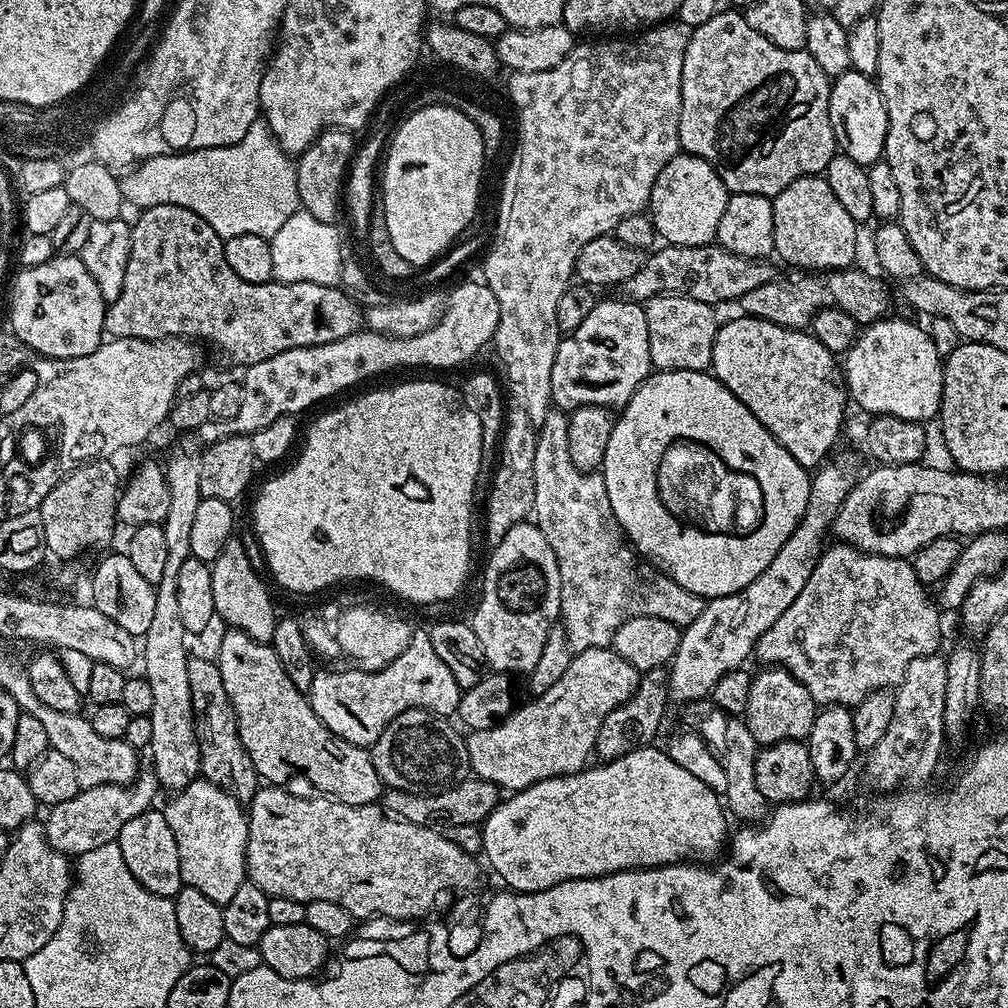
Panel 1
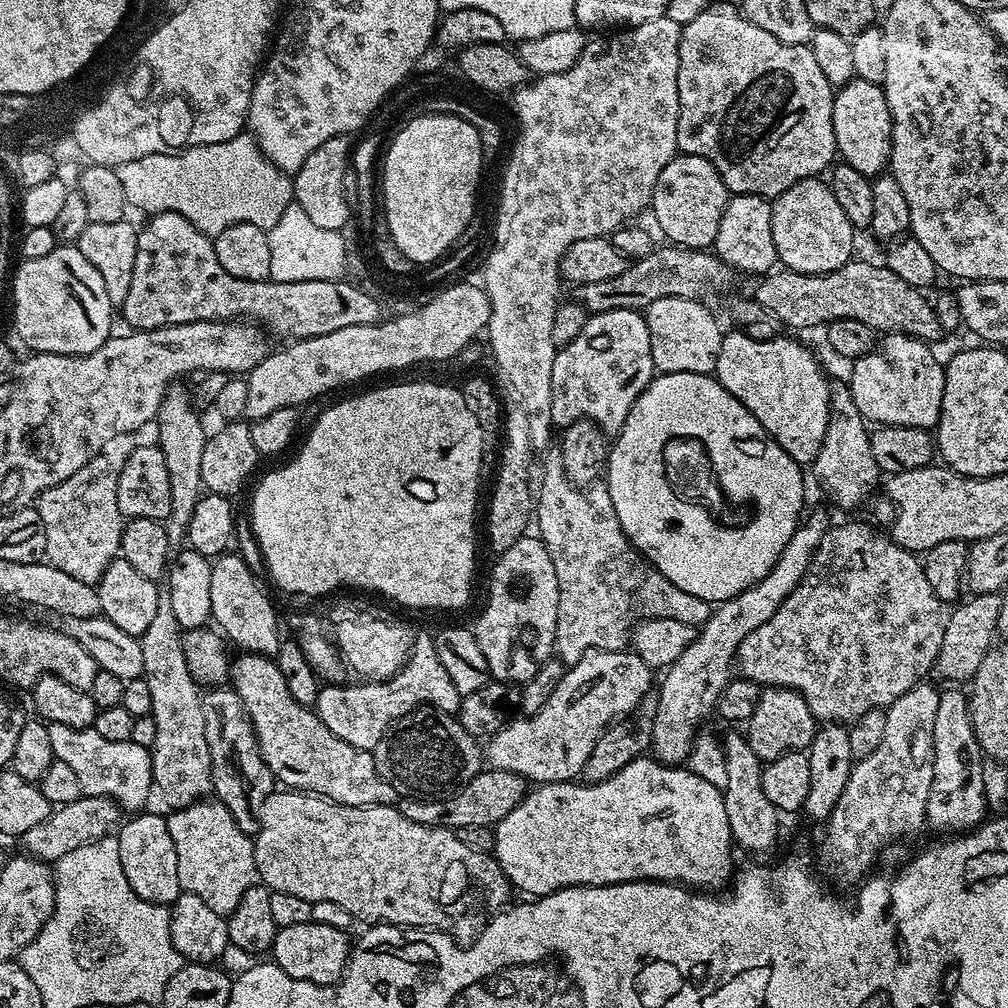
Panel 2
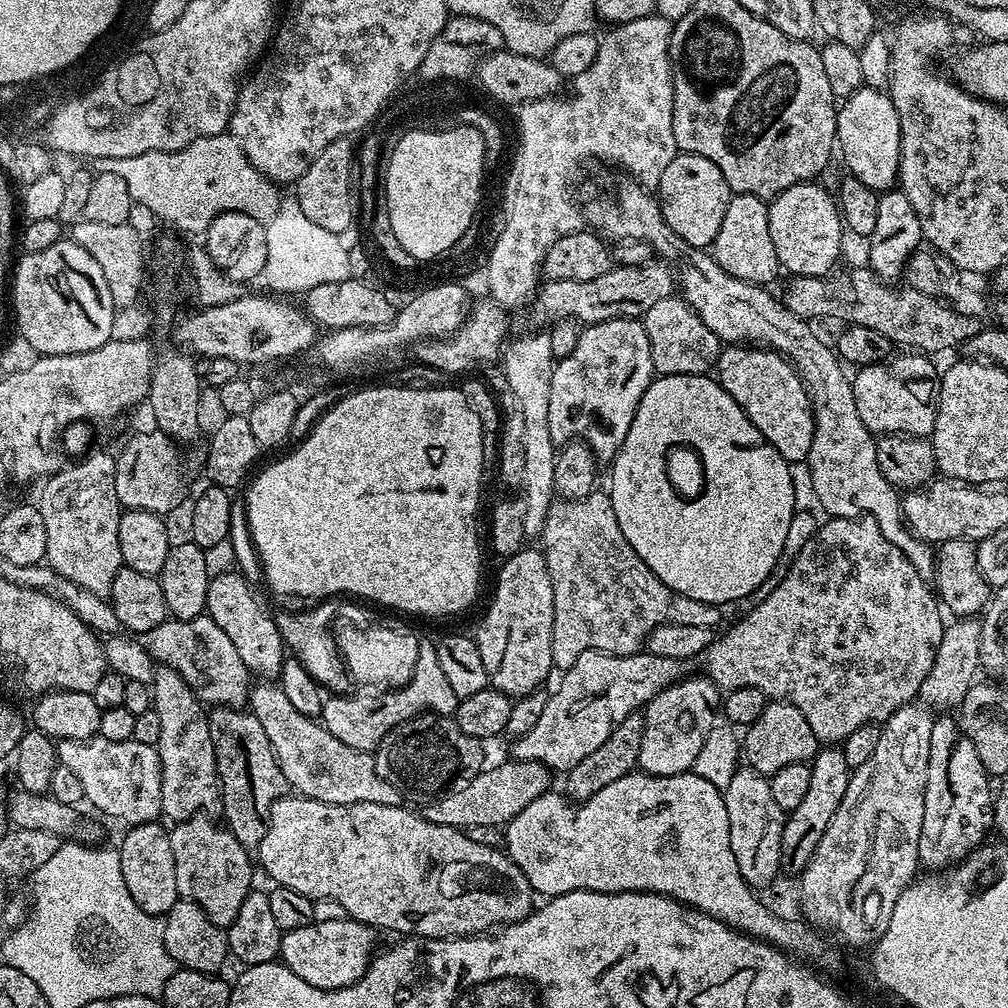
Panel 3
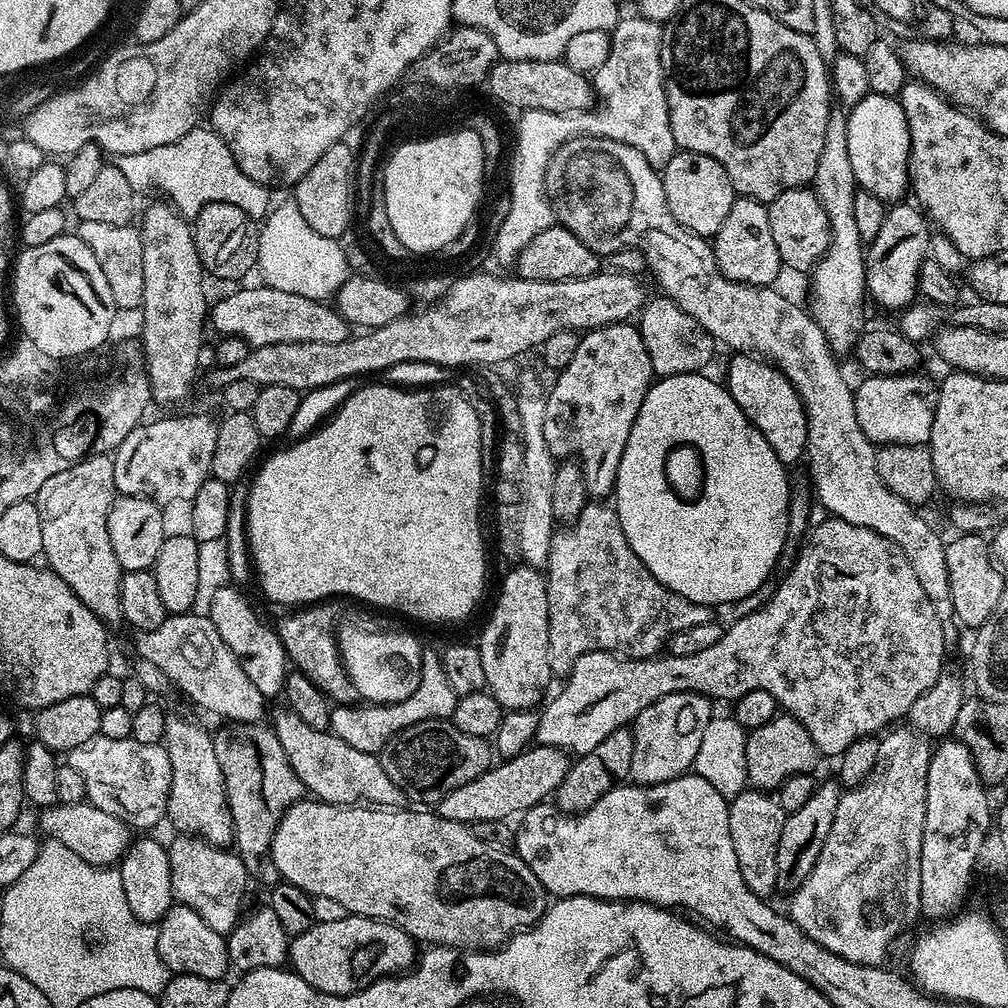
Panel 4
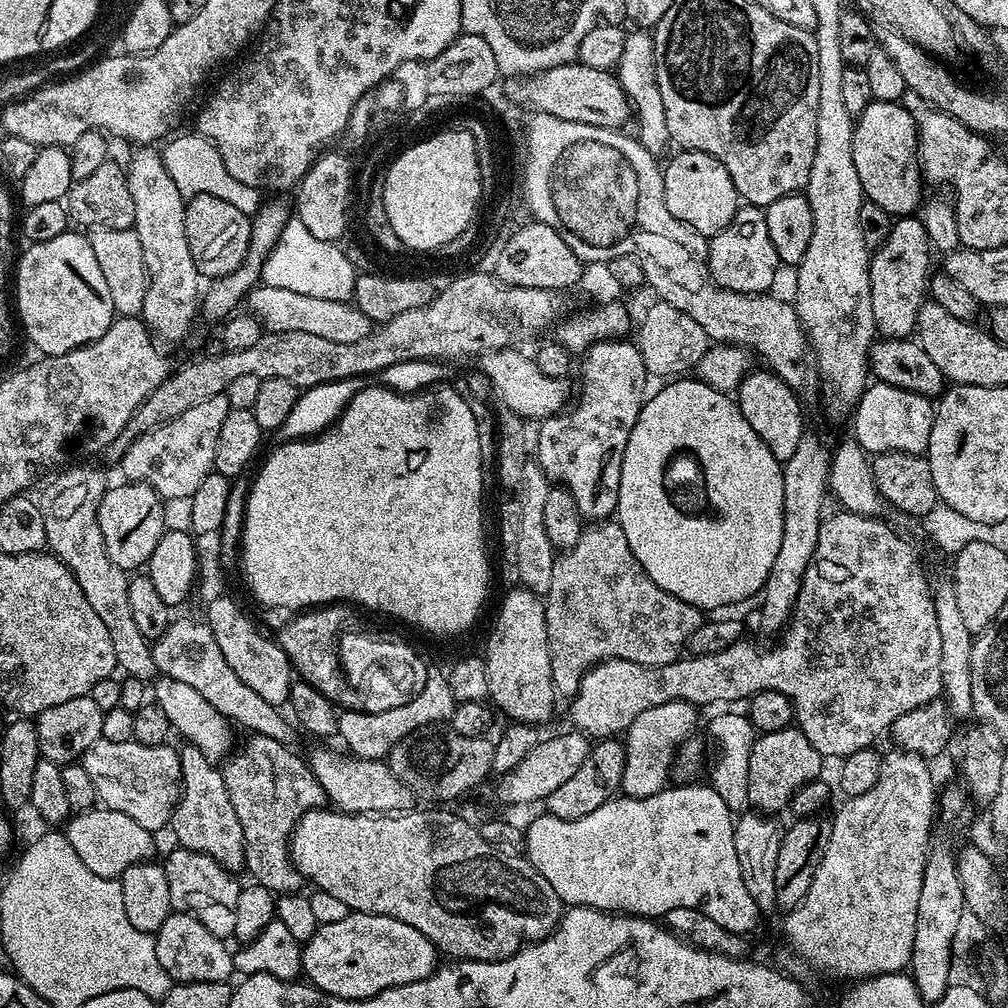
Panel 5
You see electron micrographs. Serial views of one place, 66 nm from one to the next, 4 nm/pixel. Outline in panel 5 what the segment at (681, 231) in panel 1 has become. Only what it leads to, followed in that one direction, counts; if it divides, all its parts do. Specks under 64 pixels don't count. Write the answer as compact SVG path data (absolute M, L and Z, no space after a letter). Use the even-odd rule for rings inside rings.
M677 151L677 156L669 164L663 165L664 173L664 197L666 198L666 210L674 214L686 226L698 230L705 238L710 238L715 232L722 231L734 218L737 208L741 207L740 195L736 192L734 178L714 158L705 152Z

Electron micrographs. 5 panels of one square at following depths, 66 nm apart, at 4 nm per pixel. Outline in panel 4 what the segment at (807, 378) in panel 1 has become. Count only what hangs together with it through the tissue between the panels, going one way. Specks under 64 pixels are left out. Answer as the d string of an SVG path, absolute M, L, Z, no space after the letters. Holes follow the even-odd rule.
M756 356L731 357L728 364L728 393L738 402L742 414L760 431L762 438L770 442L770 450L778 454L785 466L793 466L805 459L808 450L808 423L800 395L794 390L791 382L772 364Z

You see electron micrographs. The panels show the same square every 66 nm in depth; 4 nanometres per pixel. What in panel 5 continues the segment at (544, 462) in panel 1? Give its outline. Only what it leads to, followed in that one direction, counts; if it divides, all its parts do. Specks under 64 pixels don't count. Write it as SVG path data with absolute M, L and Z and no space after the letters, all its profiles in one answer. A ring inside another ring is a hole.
M612 518L585 527L578 542L557 555L554 578L550 578L550 590L543 602L550 670L556 695L560 698L575 696L589 668L604 660L629 660L646 666L662 666L681 659L689 638L702 623L701 609L662 590L662 586L655 584L650 574L642 570L642 562L634 558L634 550L630 550L622 526Z

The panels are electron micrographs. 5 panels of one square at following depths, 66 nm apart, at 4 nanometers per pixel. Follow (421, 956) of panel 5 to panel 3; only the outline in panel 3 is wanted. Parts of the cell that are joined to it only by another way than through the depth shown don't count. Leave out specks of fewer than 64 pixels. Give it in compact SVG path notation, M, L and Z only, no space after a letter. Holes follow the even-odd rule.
M351 918L338 922L313 922L310 926L298 926L298 930L290 930L280 937L279 959L302 982L310 982L310 986L322 990L345 988L357 984L364 977L364 971L372 962L377 951L377 929Z

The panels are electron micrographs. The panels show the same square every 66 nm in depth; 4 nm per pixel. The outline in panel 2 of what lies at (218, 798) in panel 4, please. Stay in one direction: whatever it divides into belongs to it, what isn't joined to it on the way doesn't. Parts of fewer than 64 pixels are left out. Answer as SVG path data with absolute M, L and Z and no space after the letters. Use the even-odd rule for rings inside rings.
M161 590L158 594L158 610L150 627L139 636L142 646L143 679L146 686L150 686L150 715L154 718L154 746L152 753L152 782L155 791L169 805L169 809L184 808L188 804L195 804L197 800L205 799L212 792L212 771L210 770L210 748L206 746L206 721L202 719L201 685L190 674L184 657L182 629L178 626L178 618L174 618L174 609L170 607L170 594Z

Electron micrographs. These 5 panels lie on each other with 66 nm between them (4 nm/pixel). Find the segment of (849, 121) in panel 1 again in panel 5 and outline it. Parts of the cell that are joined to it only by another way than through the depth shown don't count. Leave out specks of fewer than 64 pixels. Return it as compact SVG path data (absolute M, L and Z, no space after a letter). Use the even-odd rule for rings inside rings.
M873 100L855 117L854 123L854 167L858 169L858 182L862 182L865 197L874 201L893 218L913 215L921 207L920 200L920 157L916 154L916 123L903 103Z

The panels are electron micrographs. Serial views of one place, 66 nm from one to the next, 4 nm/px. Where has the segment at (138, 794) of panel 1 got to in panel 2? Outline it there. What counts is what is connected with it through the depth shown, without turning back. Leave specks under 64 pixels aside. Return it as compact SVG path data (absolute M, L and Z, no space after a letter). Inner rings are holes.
M82 795L74 802L53 807L46 822L30 826L30 830L26 830L26 834L22 837L23 851L36 857L37 860L55 862L62 858L62 854L70 854L70 850L78 850L78 846L86 846L109 835L121 820L122 809L109 796Z

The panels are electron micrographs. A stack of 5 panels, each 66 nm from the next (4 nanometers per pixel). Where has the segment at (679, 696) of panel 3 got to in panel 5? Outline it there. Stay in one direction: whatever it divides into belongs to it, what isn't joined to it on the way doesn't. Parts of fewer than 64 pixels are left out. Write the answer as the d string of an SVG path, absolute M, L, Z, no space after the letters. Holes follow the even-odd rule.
M675 700L662 702L662 706L650 706L650 710L642 710L642 714L634 718L622 736L624 769L619 791L623 795L646 798L650 794L658 794L666 787L678 749L695 733L692 731L696 728L696 712L697 705Z

